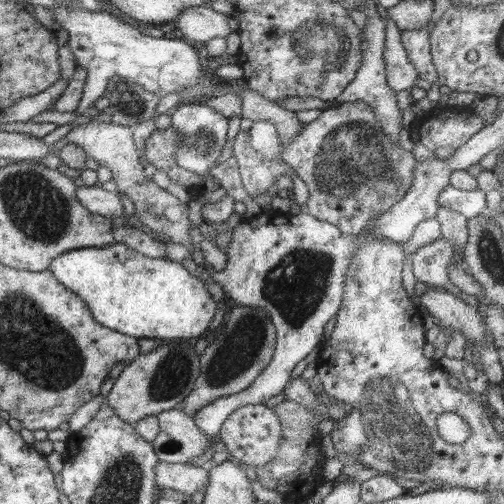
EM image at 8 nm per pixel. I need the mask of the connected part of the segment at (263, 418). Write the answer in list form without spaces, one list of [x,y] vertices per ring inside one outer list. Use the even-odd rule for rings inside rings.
[[[263,403],[247,404],[230,413],[217,439],[222,440],[236,462],[246,466],[264,466],[278,456],[278,445],[282,444],[282,425],[273,408]]]

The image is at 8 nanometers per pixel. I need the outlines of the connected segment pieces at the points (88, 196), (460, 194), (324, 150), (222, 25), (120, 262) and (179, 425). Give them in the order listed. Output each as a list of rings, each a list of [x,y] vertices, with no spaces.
[[[83,185],[76,189],[76,200],[92,214],[111,217],[124,215],[124,208],[116,190],[106,191],[102,187]]]
[[[449,184],[438,196],[437,203],[439,207],[443,206],[454,212],[459,212],[468,219],[474,218],[480,213],[488,213],[485,192],[479,188],[466,192]]]
[[[360,101],[344,102],[323,110],[316,120],[306,123],[287,145],[282,144],[281,160],[307,184],[309,197],[301,212],[337,225],[349,237],[360,234],[371,219],[404,199],[416,179],[417,161],[412,152],[395,145],[374,110]]]
[[[209,4],[186,8],[178,15],[174,24],[178,24],[178,30],[185,40],[200,46],[212,39],[227,39],[232,32],[228,26],[228,18],[214,12]]]
[[[122,242],[104,248],[80,248],[65,252],[48,268],[72,293],[85,301],[98,324],[137,338],[202,338],[216,314],[216,302],[208,294],[202,280],[190,274],[182,263],[168,258],[154,258],[130,248]]]
[[[178,409],[157,414],[160,425],[158,438],[154,440],[157,456],[169,463],[186,464],[189,460],[204,456],[211,449],[215,438],[202,433],[194,417]]]

